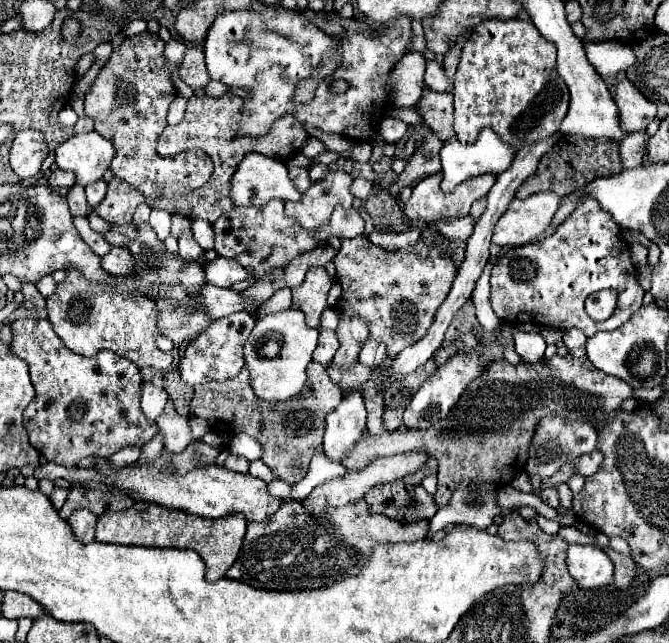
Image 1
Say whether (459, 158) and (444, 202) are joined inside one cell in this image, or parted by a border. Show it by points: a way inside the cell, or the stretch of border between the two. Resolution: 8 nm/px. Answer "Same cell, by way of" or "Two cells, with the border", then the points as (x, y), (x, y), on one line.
Two cells, with the border (441, 172), (442, 181), (440, 186), (444, 192), (454, 191), (461, 183), (464, 183), (469, 179), (478, 177), (479, 175), (492, 173), (496, 176)

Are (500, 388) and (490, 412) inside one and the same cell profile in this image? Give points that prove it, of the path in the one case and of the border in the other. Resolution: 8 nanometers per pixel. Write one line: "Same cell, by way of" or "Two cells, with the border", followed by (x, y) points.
Same cell, by way of (494, 400)

